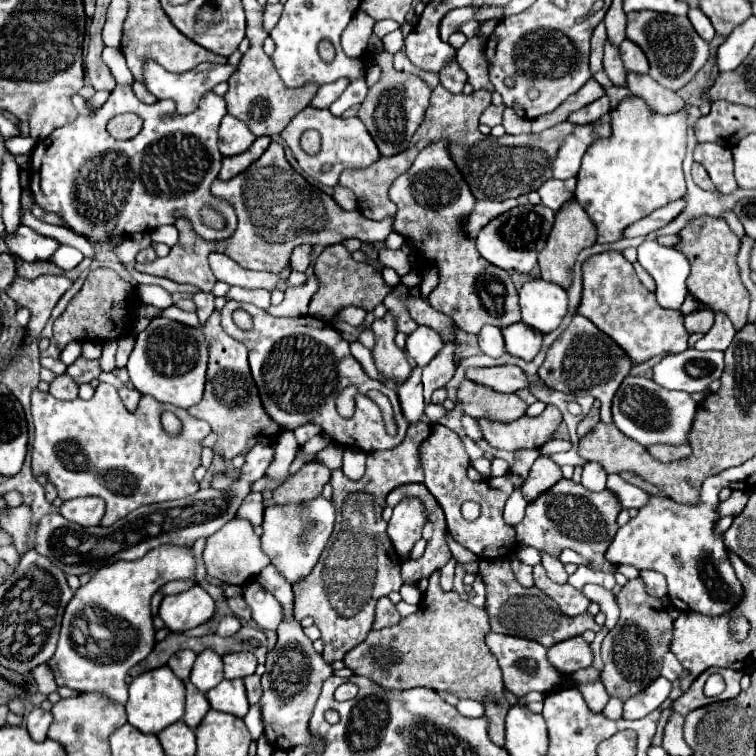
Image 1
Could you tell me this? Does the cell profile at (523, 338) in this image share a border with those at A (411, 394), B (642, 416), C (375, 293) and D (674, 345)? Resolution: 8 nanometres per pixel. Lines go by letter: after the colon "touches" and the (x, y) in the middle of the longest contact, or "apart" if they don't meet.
A: apart
B: apart
C: apart
D: apart

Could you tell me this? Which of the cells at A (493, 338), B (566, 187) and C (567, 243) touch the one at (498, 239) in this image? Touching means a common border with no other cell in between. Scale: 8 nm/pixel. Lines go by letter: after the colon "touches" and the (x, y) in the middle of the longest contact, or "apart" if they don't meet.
A: apart
B: touches (548, 207)
C: touches (546, 238)

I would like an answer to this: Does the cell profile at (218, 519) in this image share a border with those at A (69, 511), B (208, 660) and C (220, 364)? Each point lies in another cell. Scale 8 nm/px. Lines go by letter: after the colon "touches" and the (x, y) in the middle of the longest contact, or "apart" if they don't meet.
A: touches (76, 522)
B: apart
C: touches (259, 443)

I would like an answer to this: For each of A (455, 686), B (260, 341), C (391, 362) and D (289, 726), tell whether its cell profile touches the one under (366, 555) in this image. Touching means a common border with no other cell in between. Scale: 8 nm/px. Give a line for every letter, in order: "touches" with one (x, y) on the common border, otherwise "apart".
A: touches (357, 645)
B: touches (392, 448)
C: apart
D: touches (325, 660)

